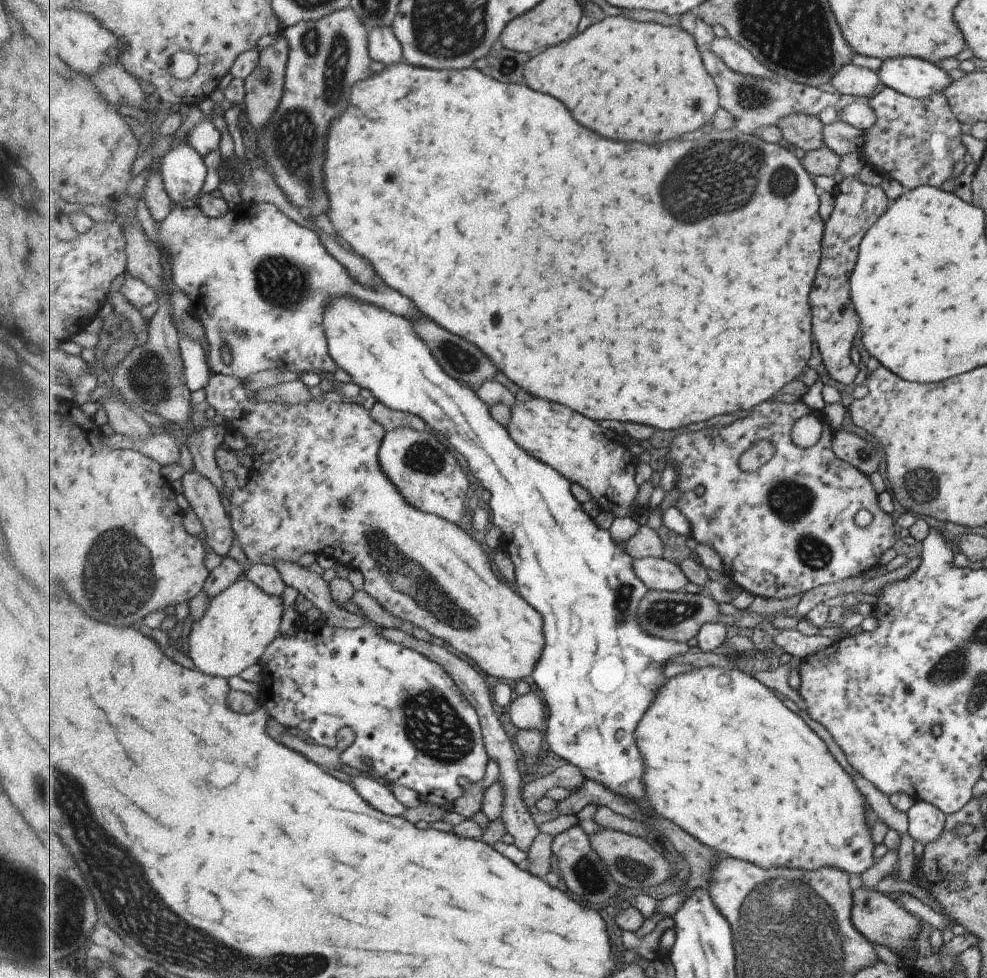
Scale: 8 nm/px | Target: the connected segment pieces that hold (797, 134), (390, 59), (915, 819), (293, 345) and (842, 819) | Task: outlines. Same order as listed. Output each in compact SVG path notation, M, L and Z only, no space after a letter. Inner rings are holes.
M795 112L784 117L778 127L792 148L800 147L808 152L825 145L823 126L817 116Z
M392 27L374 29L371 34L371 57L386 66L406 62L403 42Z
M920 799L907 810L907 815L910 836L922 842L924 846L935 841L942 834L947 817L936 806Z
M144 190L139 194L136 218L142 224L146 236L158 246L162 258L166 258L172 266L176 284L191 296L196 314L206 326L206 336L210 342L210 362L216 374L241 379L266 370L333 374L340 366L331 353L325 316L333 299L341 295L350 295L355 299L363 299L365 303L374 303L377 307L392 311L392 314L404 315L412 322L426 315L417 308L417 304L411 298L392 288L384 280L380 289L358 282L350 274L347 266L328 250L313 226L305 221L296 222L280 210L277 204L254 204L252 220L250 216L234 218L230 214L212 219L200 208L182 209L176 203L176 210L166 224L158 225L148 207ZM228 348L233 357L231 362L228 362L228 354L224 354L224 350Z
M732 667L703 668L702 670L690 671L686 674L672 678L672 680L669 680L667 685L660 691L656 702L652 704L650 712L648 712L648 716L646 716L646 718L644 718L644 722L640 724L640 748L642 748L642 752L644 752L644 756L646 756L648 764L650 764L646 780L648 780L648 784L650 784L649 793L651 794L651 801L655 806L654 810L656 810L658 815L668 818L675 824L678 824L681 828L684 828L686 832L692 834L703 844L715 849L722 856L730 856L742 859L743 861L750 861L756 863L758 866L764 867L765 869L790 867L793 869L815 871L822 867L834 867L848 874L864 874L869 868L872 868L872 866L876 864L876 861L874 860L875 845L872 841L870 828L868 828L868 824L866 824L866 812L868 812L868 810L866 810L866 795L862 790L860 790L857 784L854 784L854 780L844 772L844 768L836 762L836 758L830 754L830 750L828 750L828 748L826 748L826 744L820 740L820 736L818 736L810 726L808 726L808 722L806 722L804 718L801 718L796 712L787 708L786 704L782 702L782 697L777 691L766 686L764 682L760 682L758 678L754 678L754 676L750 676L749 673L746 673L746 670L743 672L742 670L738 670L738 668L733 669Z

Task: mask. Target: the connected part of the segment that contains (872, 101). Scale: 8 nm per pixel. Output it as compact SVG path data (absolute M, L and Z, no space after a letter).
M884 87L869 99L868 104L874 109L876 120L864 131L865 141L859 150L865 164L872 166L883 176L894 178L908 191L920 185L939 187L945 180L952 178L954 164L963 158L966 148L961 142L961 122L941 92L915 99L893 88Z

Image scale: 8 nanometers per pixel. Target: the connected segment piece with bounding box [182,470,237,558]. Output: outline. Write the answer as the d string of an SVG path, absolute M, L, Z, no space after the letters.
M198 470L187 473L182 483L182 494L204 523L204 540L209 549L227 558L231 555L230 549L237 534L219 488Z

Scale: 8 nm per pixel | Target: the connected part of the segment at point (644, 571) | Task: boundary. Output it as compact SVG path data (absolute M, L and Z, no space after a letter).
M646 557L635 560L640 578L654 591L684 591L690 584L682 564L663 557Z

